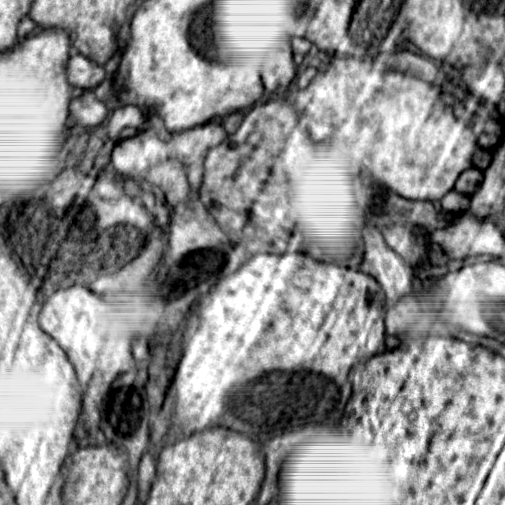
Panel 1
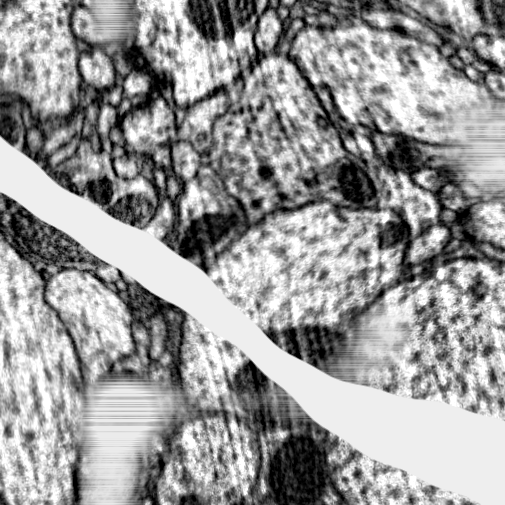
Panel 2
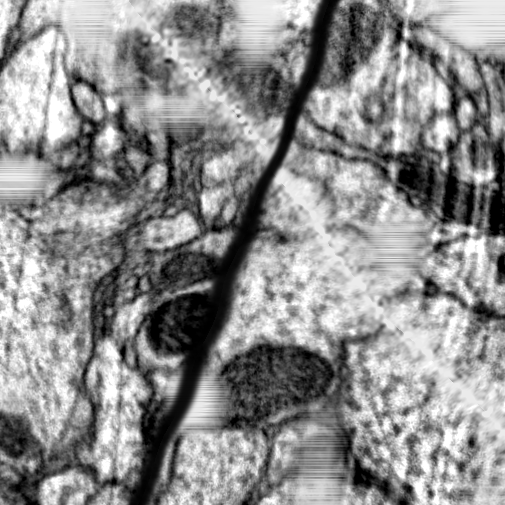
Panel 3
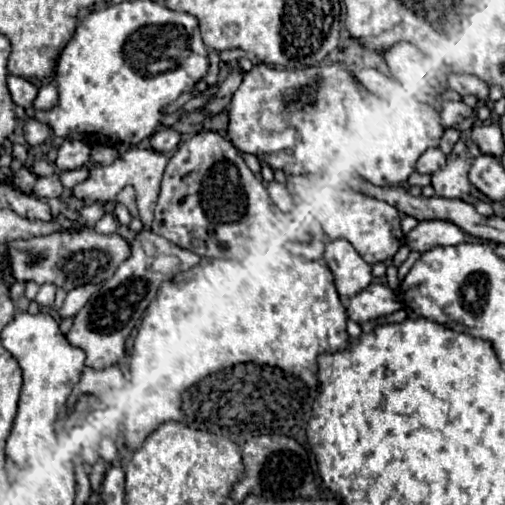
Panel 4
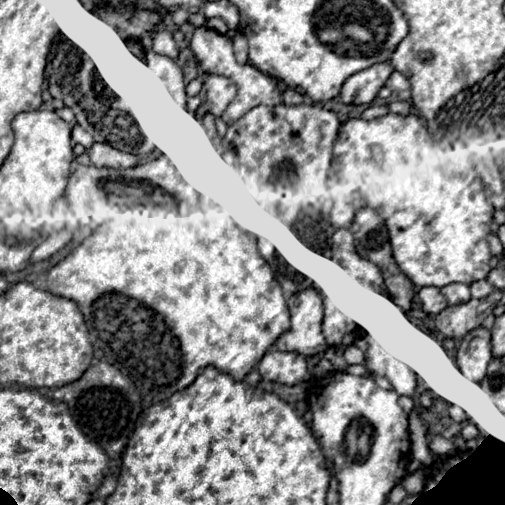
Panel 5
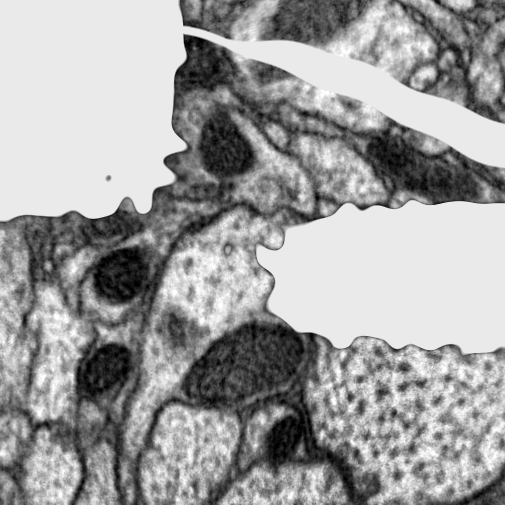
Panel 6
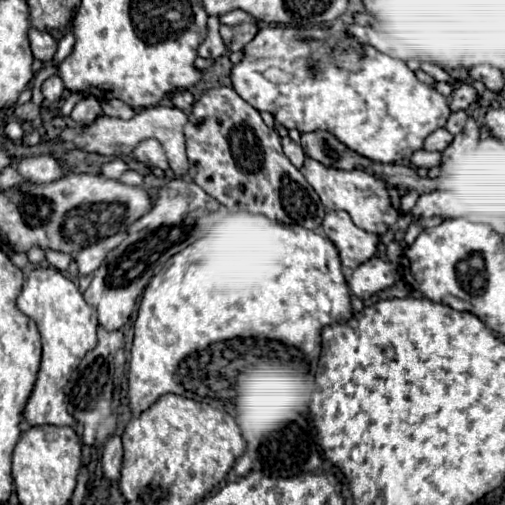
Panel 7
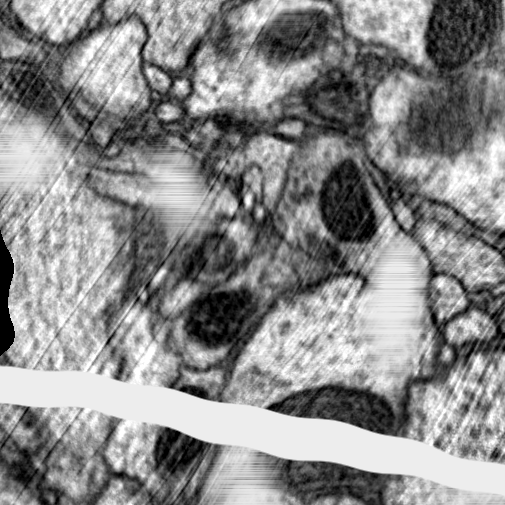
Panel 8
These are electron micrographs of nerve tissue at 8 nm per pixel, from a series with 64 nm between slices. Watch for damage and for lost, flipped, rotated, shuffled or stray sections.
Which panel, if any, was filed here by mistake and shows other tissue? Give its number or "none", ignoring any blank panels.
none

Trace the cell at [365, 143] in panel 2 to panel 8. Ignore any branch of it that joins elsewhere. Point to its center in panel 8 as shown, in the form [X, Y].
[405, 217]

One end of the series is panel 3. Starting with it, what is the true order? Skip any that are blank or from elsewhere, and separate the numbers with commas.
3, 6, 8, 4, 7, 5, 1, 2

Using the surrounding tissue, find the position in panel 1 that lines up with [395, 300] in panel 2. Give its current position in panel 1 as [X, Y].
[380, 370]

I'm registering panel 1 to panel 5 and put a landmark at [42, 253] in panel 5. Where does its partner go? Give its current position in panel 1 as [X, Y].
[154, 417]

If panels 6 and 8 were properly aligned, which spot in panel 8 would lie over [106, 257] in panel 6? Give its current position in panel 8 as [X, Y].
[202, 299]

